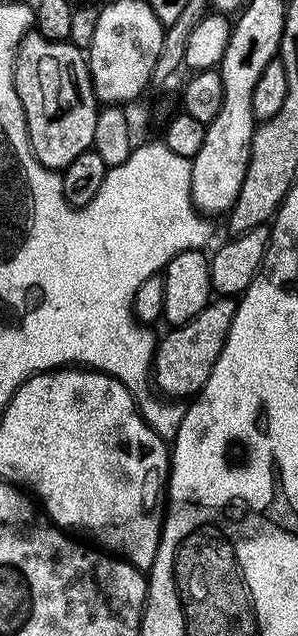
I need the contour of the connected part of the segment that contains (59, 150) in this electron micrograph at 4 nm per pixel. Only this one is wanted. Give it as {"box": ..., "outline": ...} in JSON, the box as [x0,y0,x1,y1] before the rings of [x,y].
{"box":[16,33,102,172],"outline":[[[38,33],[25,38],[16,54],[16,91],[22,100],[26,112],[28,135],[32,141],[32,150],[36,159],[47,168],[63,172],[78,160],[78,156],[89,153],[94,147],[94,132],[98,132],[98,120],[102,103],[96,98],[96,89],[92,83],[92,69],[88,67],[85,51],[72,46],[71,42],[51,42]]]}

